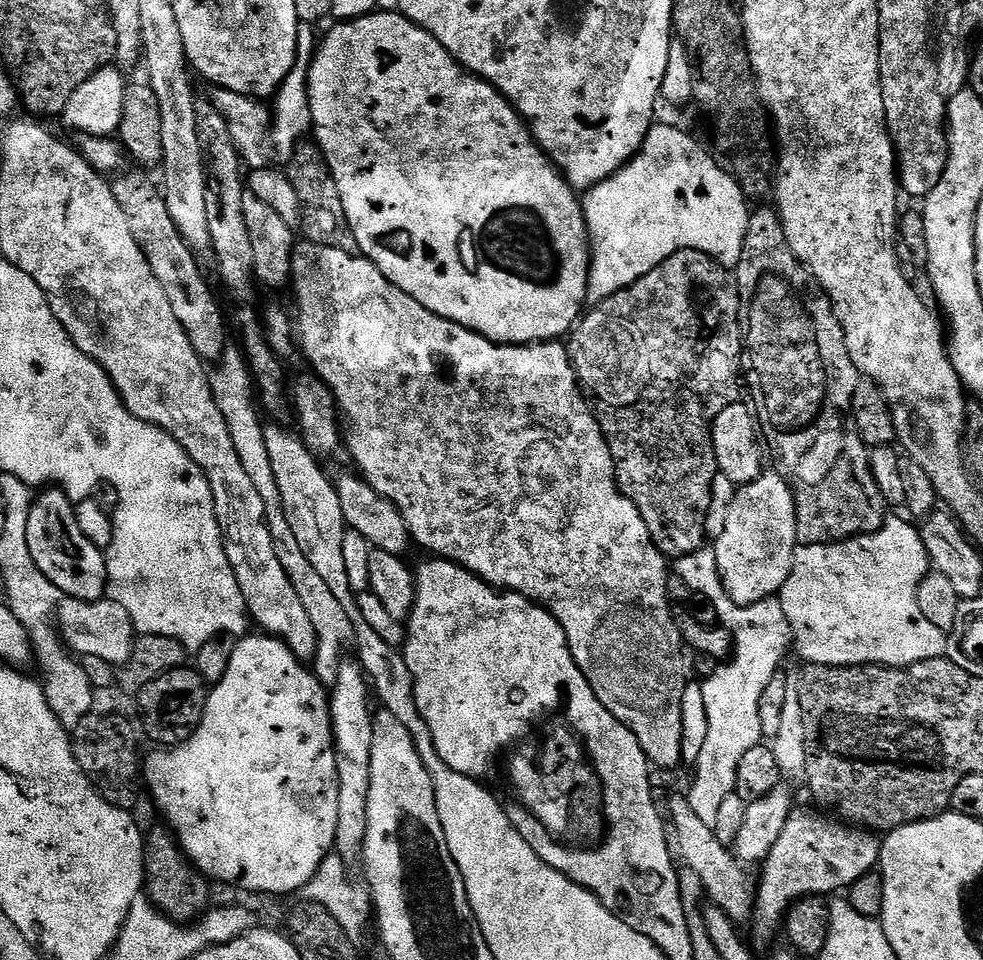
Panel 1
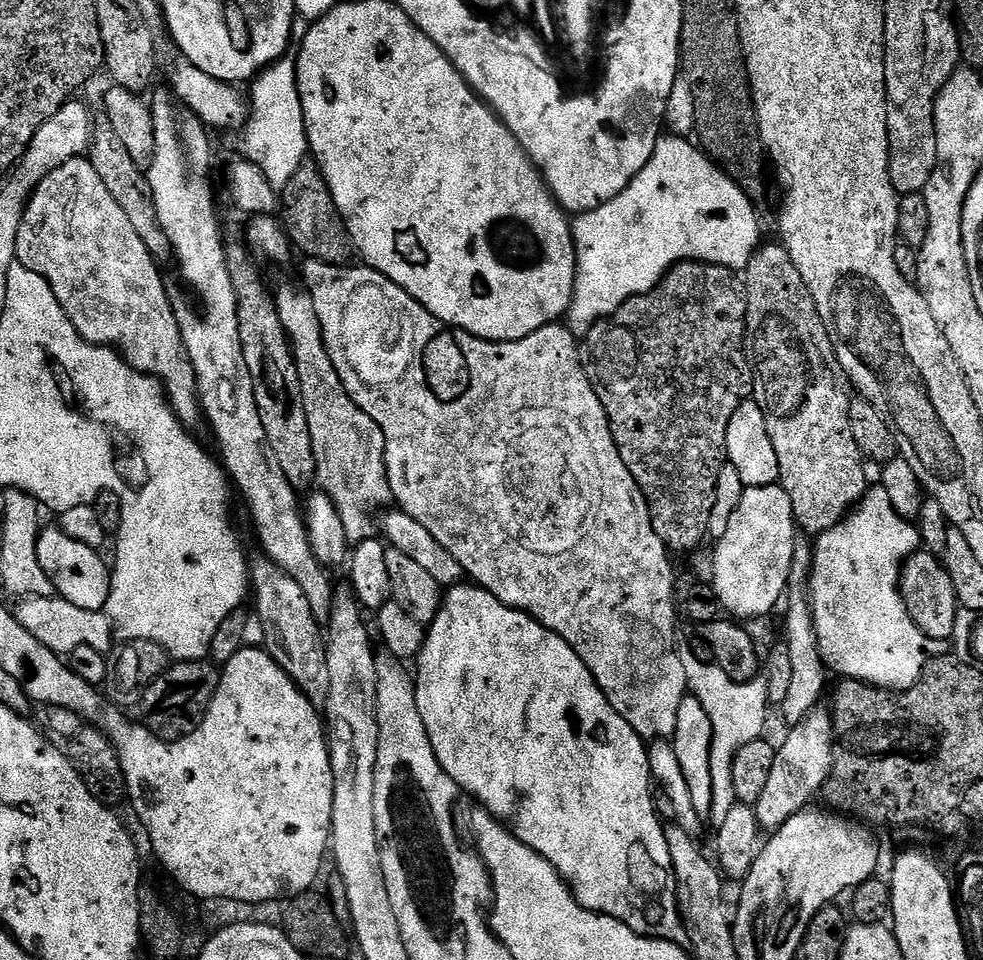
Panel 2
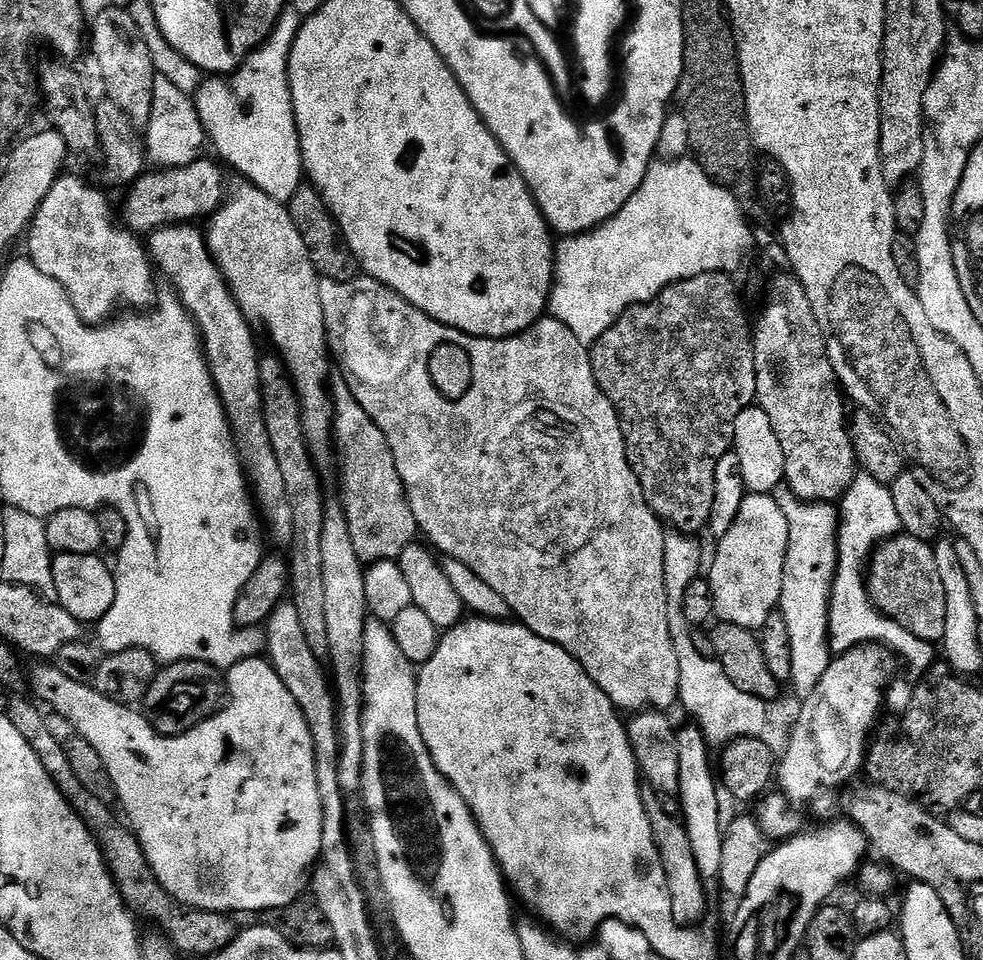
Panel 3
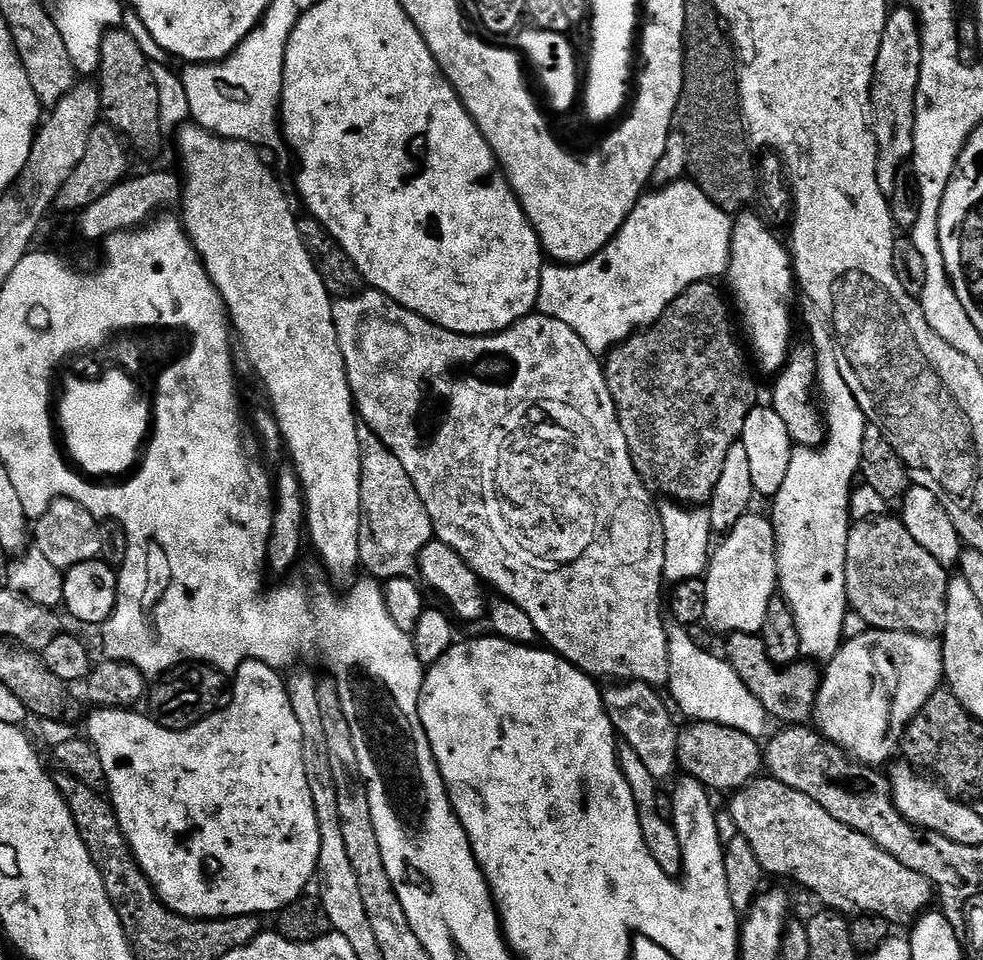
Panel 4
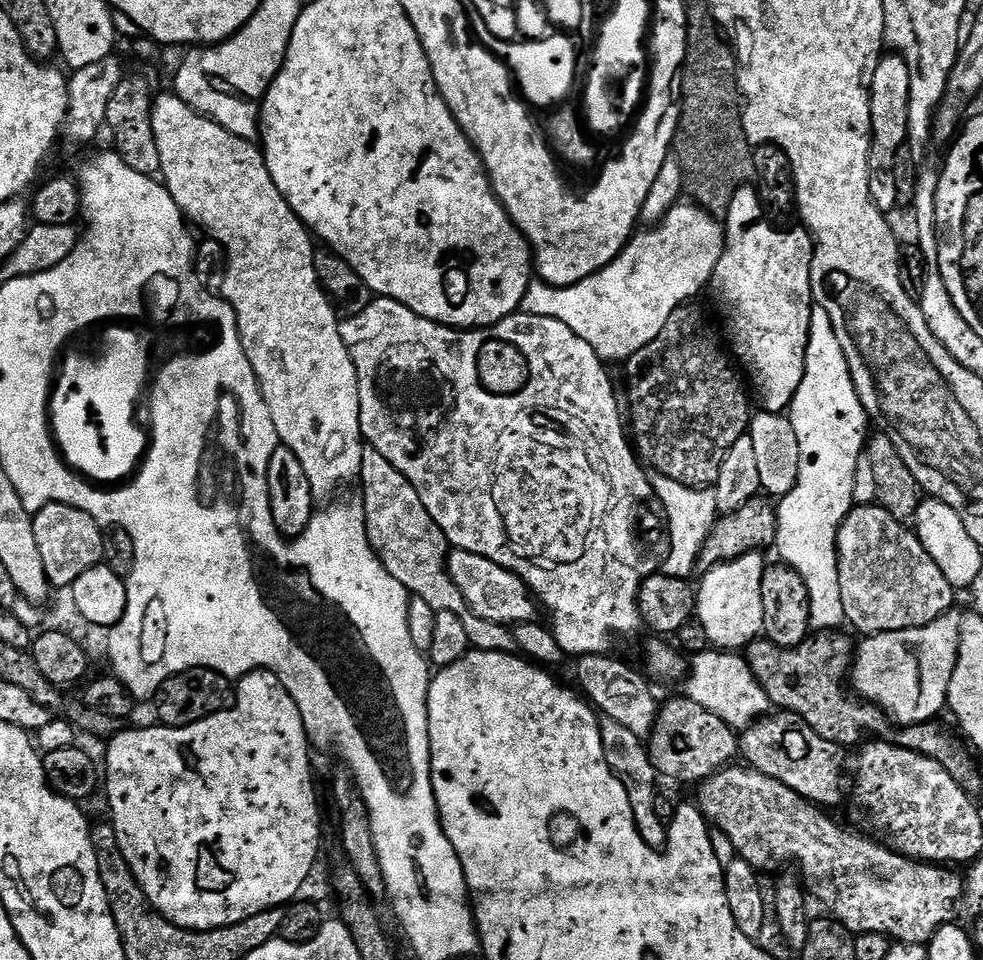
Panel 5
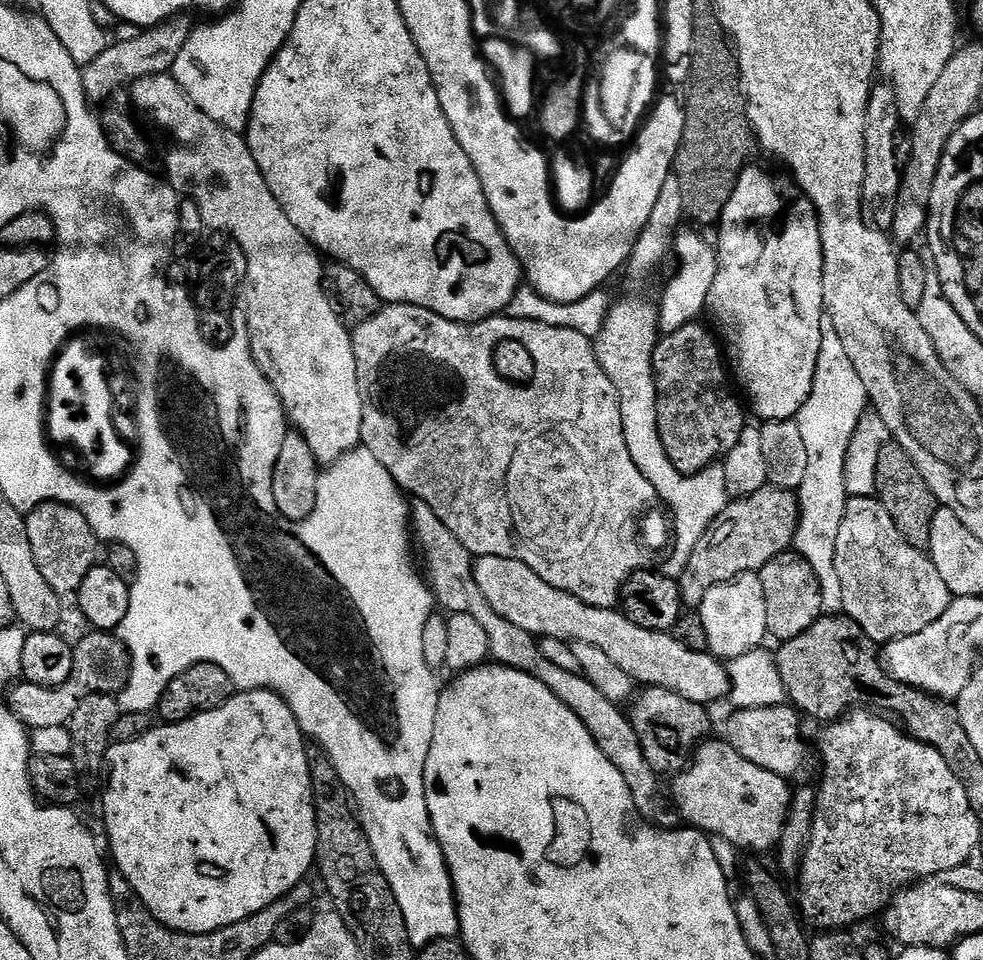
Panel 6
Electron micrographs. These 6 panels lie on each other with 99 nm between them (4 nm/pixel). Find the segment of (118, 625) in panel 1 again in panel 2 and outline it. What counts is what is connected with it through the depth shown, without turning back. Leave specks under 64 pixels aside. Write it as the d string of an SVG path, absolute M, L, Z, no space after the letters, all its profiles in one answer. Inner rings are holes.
M55 594L28 596L19 603L14 608L18 622L22 622L22 626L26 626L26 630L30 630L30 634L34 634L42 646L54 650L57 656L67 657L68 653L78 650L78 646L90 646L90 650L105 654L113 651L114 625L107 611L82 610L82 606L74 606L74 602L66 602Z

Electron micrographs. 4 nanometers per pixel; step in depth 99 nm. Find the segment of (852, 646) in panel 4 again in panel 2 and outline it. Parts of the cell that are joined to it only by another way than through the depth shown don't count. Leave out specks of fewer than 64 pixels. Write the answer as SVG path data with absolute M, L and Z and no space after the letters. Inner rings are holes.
M817 706L800 723L787 729L788 737L779 741L774 758L774 770L758 802L754 805L761 829L781 828L794 814L803 812L813 803L812 795L819 793L832 769L832 713L827 707Z

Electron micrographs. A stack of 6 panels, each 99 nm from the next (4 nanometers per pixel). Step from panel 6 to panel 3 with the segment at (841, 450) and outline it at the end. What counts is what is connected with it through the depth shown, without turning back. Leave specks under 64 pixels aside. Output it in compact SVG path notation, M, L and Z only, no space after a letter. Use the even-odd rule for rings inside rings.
M787 490L781 491L778 499L788 527L786 566L782 574L782 594L778 611L782 614L786 622L786 631L790 634L790 687L797 692L797 697L803 698L814 694L814 686L822 682L822 674L826 674L830 662L834 659L832 647L828 644L828 615L832 583L836 577L836 535L840 529L840 513L835 503L809 504L806 500L796 499L796 495Z

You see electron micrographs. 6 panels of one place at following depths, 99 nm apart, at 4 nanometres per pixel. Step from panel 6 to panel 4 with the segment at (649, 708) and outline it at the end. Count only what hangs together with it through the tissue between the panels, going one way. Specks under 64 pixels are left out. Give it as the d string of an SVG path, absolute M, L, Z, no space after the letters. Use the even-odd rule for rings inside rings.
M692 722L689 728L679 733L676 758L681 773L694 777L713 793L739 792L761 775L764 768L762 744L757 737L742 734L730 726L710 722Z

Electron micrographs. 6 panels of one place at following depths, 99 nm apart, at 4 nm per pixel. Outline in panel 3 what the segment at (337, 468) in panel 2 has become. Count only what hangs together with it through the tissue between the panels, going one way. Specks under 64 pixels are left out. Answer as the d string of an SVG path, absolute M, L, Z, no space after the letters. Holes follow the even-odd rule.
M333 379L330 391L334 452L338 460L340 456L340 492L344 495L342 507L350 526L350 539L354 541L354 554L358 554L365 565L375 564L378 560L399 561L402 550L417 539L418 529L414 510L410 510L408 495L390 450L390 442L386 442L386 434L382 434L370 414L362 410L358 398L354 398L345 380Z

